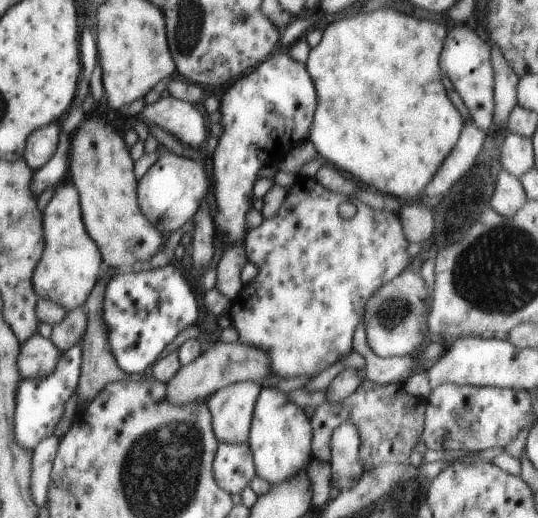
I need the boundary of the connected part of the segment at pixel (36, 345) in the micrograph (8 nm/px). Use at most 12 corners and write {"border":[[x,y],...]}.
{"border":[[36,334],[20,343],[22,377],[41,379],[55,371],[60,350]]}

